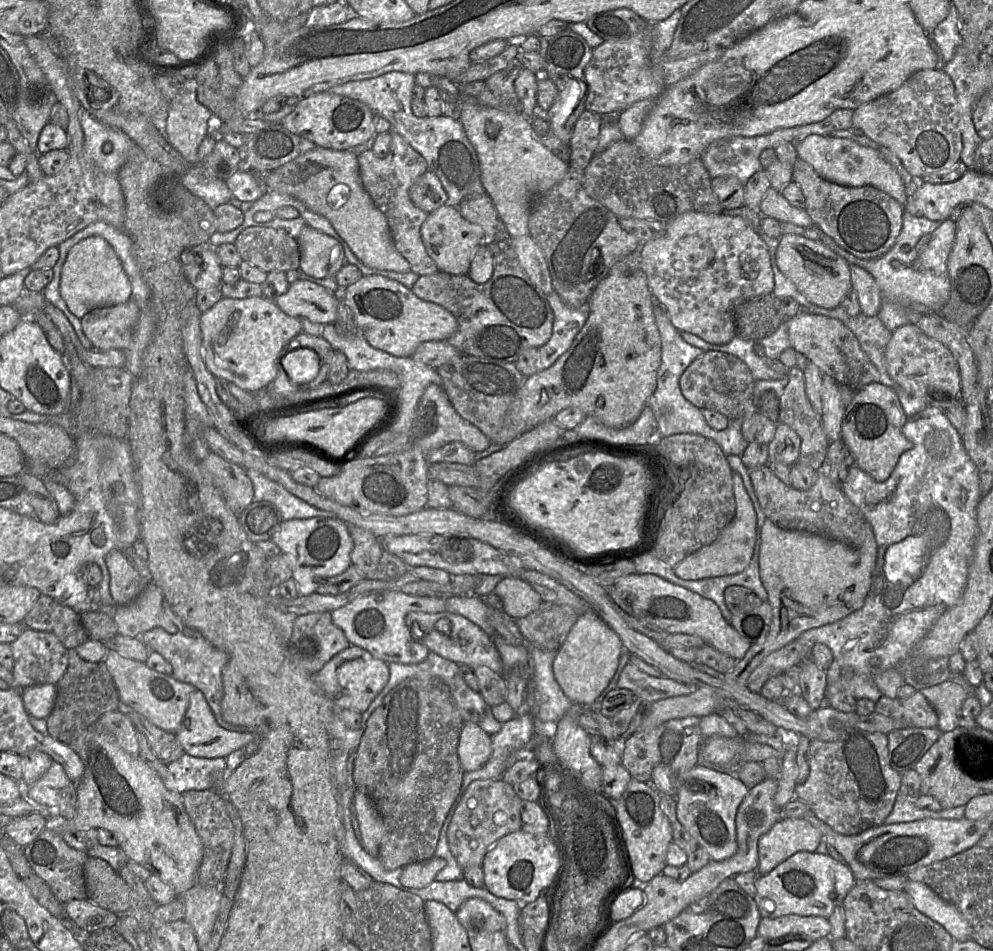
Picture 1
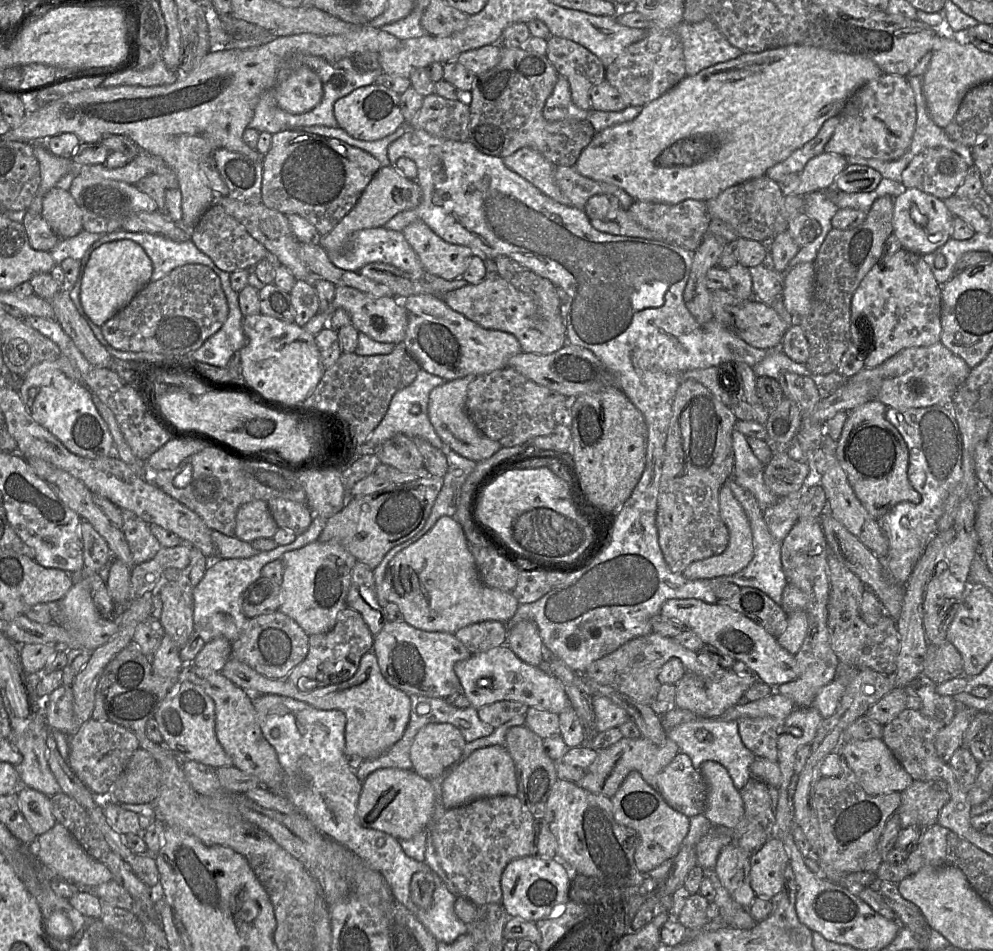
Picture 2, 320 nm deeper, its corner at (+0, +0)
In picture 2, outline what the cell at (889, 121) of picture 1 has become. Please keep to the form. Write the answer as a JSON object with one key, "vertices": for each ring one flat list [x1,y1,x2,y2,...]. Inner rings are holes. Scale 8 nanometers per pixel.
{"vertices":[[943,147,926,148,902,172,905,188,916,188,941,200,955,194,969,165,957,153]]}

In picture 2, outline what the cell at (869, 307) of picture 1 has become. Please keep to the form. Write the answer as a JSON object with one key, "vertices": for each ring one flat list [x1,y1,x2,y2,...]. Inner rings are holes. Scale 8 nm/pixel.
{"vertices":[[904,248,870,269,851,301,851,323,859,322,858,349,866,355,864,368,876,368,903,349,930,346,940,341,941,287,922,255]]}

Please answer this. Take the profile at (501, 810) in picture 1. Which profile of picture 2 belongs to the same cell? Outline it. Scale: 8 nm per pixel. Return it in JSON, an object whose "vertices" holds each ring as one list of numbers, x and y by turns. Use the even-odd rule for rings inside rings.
{"vertices":[[494,796,494,797,479,798,464,805,447,809,445,814,435,824,430,823,430,825,428,826,428,830,430,830,432,835,432,842,435,848,437,859,439,861,441,868,446,873,447,877,457,888,458,896,470,900,477,907,489,903,501,903,502,890,500,880,504,868,507,866,509,862,511,862,514,859,525,857,528,855,535,855,534,827,533,827,534,819,535,818,528,810,526,805,523,802,521,802,517,796]]}

